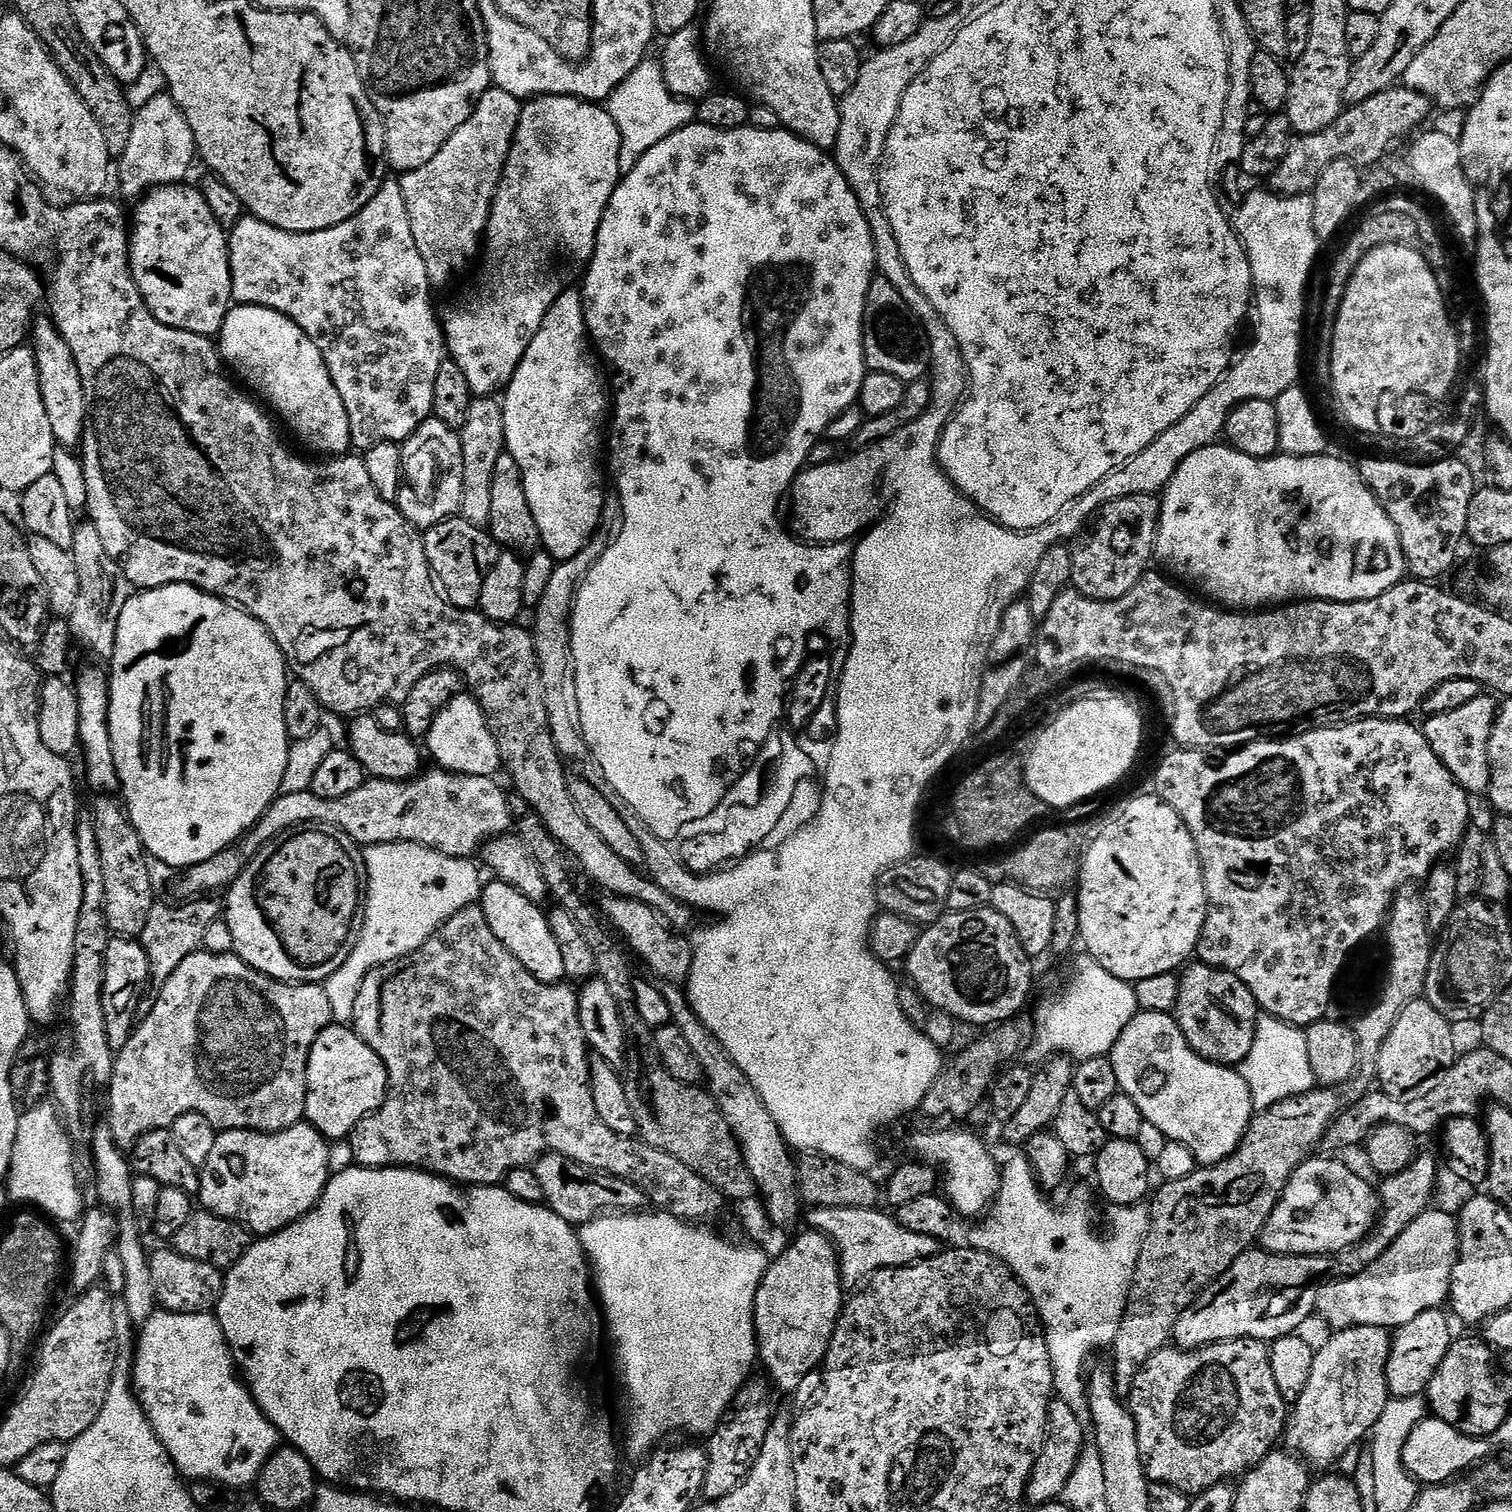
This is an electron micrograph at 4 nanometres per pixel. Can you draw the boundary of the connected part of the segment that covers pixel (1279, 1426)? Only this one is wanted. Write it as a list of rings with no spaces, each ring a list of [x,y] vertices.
[[[1222,1340],[1218,1344],[1206,1344],[1195,1350],[1181,1350],[1176,1346],[1165,1346],[1150,1356],[1149,1360],[1142,1365],[1140,1372],[1133,1380],[1130,1389],[1130,1398],[1126,1404],[1131,1409],[1134,1422],[1137,1424],[1138,1450],[1141,1461],[1144,1463],[1145,1474],[1149,1481],[1157,1484],[1169,1484],[1179,1492],[1197,1494],[1204,1489],[1220,1482],[1227,1481],[1251,1472],[1257,1464],[1263,1463],[1269,1456],[1268,1451],[1276,1444],[1276,1439],[1285,1435],[1285,1423],[1290,1413],[1289,1405],[1282,1398],[1282,1390],[1278,1390],[1278,1382],[1274,1382],[1274,1370],[1270,1370],[1270,1358],[1268,1357],[1269,1345],[1262,1340]]]

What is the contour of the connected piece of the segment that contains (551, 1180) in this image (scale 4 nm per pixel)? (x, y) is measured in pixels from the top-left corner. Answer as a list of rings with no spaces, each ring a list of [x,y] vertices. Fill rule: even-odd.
[[[557,1152],[544,1153],[535,1161],[534,1167],[538,1174],[538,1182],[542,1182],[544,1204],[553,1208],[573,1226],[586,1224],[605,1210],[637,1211],[636,1199],[641,1199],[642,1193],[629,1180],[612,1176],[609,1172],[597,1172],[586,1168]]]

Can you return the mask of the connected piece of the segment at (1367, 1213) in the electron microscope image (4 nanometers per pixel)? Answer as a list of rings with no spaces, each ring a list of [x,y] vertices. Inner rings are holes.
[[[1308,1158],[1297,1166],[1276,1204],[1267,1215],[1262,1246],[1281,1255],[1318,1256],[1342,1251],[1358,1243],[1373,1229],[1377,1214],[1377,1189],[1336,1160]]]

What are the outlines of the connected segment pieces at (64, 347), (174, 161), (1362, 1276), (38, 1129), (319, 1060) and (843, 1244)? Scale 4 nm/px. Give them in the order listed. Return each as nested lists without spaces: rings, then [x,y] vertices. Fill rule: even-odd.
[[[37,315],[30,328],[30,344],[36,353],[36,365],[40,375],[40,389],[42,398],[46,402],[46,414],[52,423],[52,431],[56,434],[56,440],[62,446],[76,446],[80,444],[83,433],[84,394],[80,388],[80,375],[74,354],[62,338],[62,334],[56,329],[56,321],[51,315]]]
[[[162,92],[135,111],[130,138],[118,164],[124,167],[126,175],[140,175],[141,182],[148,184],[147,186],[159,186],[187,181],[188,171],[191,170],[196,155],[196,139],[190,124],[186,122],[185,115],[172,96]]]
[[[1427,1210],[1414,1218],[1368,1269],[1345,1280],[1319,1285],[1317,1309],[1330,1316],[1340,1330],[1354,1325],[1398,1329],[1426,1309],[1440,1308],[1445,1303],[1456,1257],[1457,1217]]]
[[[52,1102],[36,1104],[28,1113],[25,1111],[21,1115],[18,1122],[18,1134],[12,1151],[12,1165],[9,1166],[6,1177],[6,1187],[9,1197],[13,1201],[21,1200],[24,1204],[33,1204],[36,1207],[33,1209],[47,1214],[53,1221],[73,1220],[76,1222],[83,1217],[86,1203],[84,1204],[84,1196],[80,1193],[80,1184],[76,1181],[76,1160],[72,1157],[72,1140],[68,1137],[63,1122],[65,1123],[61,1113]]]
[[[336,1022],[317,1034],[308,1062],[308,1093],[304,1114],[329,1141],[351,1137],[362,1118],[377,1112],[388,1095],[388,1075],[375,1047],[348,1026]]]
[[[825,1208],[822,1231],[838,1249],[840,1257],[840,1275],[845,1281],[871,1277],[882,1268],[897,1268],[903,1264],[912,1264],[915,1260],[924,1260],[941,1251],[941,1241],[926,1234],[914,1234],[896,1221],[895,1215],[874,1208]]]

